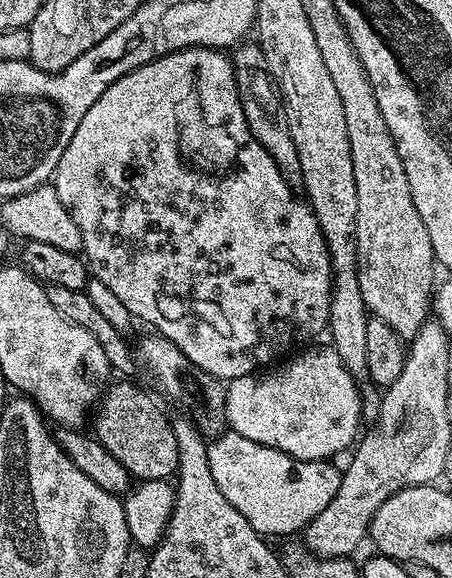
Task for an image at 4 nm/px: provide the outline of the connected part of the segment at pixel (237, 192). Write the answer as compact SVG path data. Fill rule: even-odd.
M192 46L151 60L119 76L119 80L115 80L115 84L111 84L111 88L107 88L107 92L103 92L103 96L99 96L99 100L95 100L91 108L87 108L87 116L83 116L79 128L75 128L75 136L71 136L71 144L67 144L57 165L55 185L59 200L63 200L63 208L71 212L71 220L75 220L79 227L79 236L83 236L83 257L90 275L107 284L107 288L111 288L111 292L119 296L119 301L125 305L127 312L133 314L134 319L141 321L142 318L147 325L157 329L156 333L160 337L171 340L171 344L175 344L175 348L179 348L179 352L183 352L183 356L187 356L191 364L195 364L212 378L232 380L272 367L302 344L313 340L308 338L326 333L333 295L333 269L323 232L319 228L319 220L314 216L308 201L300 197L297 199L293 195L294 187L281 174L271 155L255 161L250 167L222 176L209 174L206 178L198 177L180 166L180 162L177 162L179 148L173 146L173 110L169 110L169 102L177 102L177 94L185 94L185 90L193 90L193 86L205 86L205 90L221 90L221 94L234 94L239 87L237 71L230 55L211 46Z

